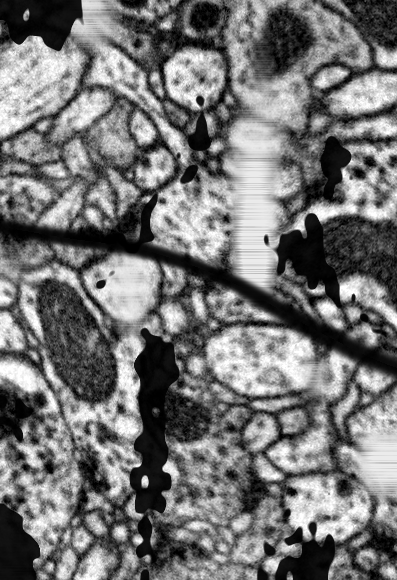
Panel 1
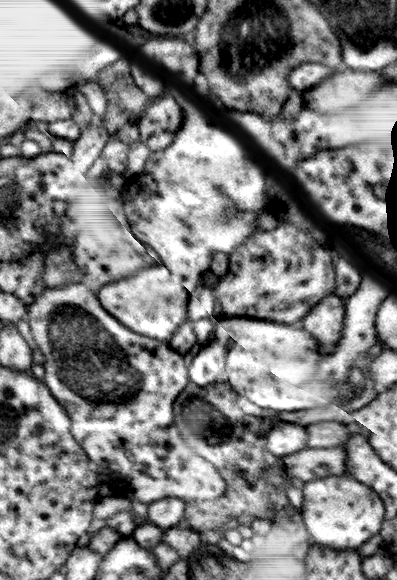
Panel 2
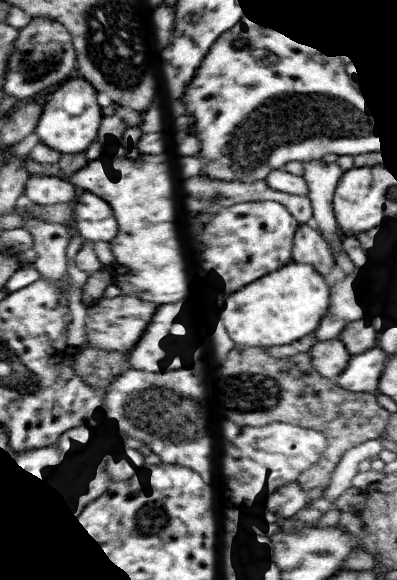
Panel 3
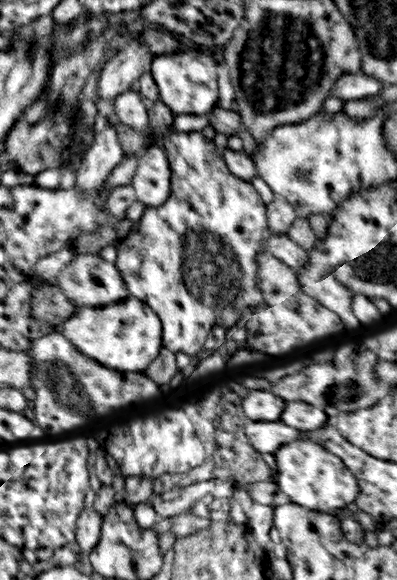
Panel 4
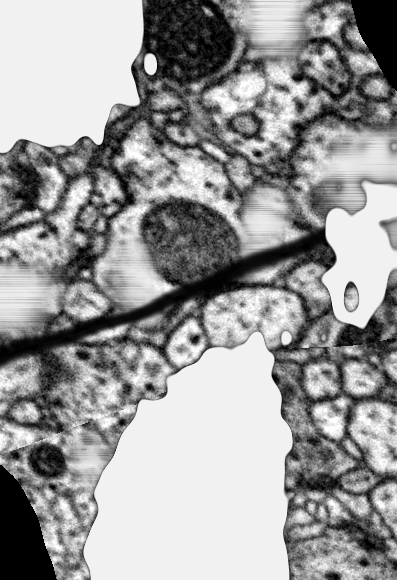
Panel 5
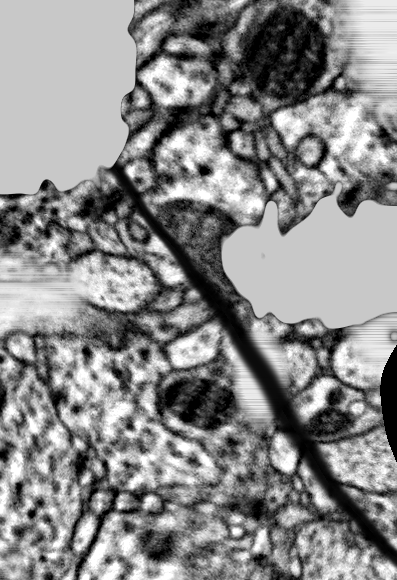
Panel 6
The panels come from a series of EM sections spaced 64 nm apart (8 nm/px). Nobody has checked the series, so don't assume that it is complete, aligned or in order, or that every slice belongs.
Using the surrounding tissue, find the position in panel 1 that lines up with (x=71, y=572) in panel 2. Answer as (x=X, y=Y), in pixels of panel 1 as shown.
(x=62, y=561)

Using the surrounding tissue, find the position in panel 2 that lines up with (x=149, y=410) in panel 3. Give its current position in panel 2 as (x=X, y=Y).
(x=71, y=336)

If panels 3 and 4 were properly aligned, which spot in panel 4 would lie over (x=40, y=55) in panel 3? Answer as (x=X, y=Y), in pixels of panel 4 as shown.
(x=196, y=11)

